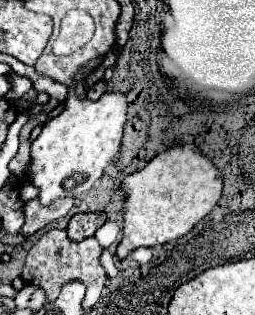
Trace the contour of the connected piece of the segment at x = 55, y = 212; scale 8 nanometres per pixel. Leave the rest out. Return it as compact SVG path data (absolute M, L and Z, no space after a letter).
M38 197L28 201L24 207L26 221L24 221L22 233L34 235L36 231L44 229L48 223L64 217L72 207L74 207L74 197L60 197L60 199L54 199L50 205L40 205Z

